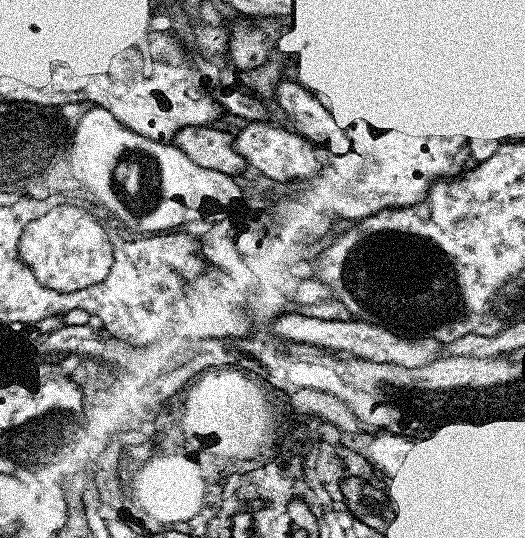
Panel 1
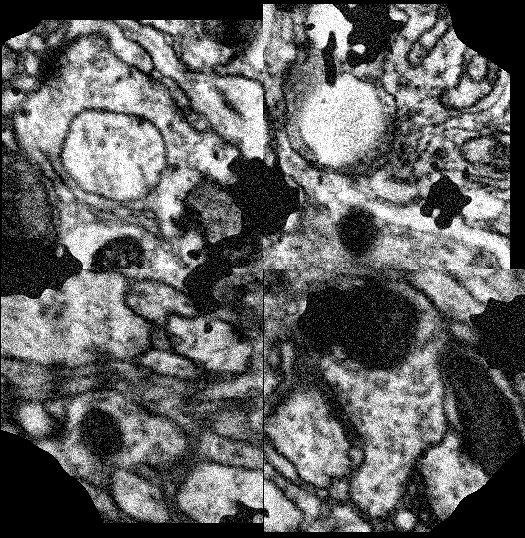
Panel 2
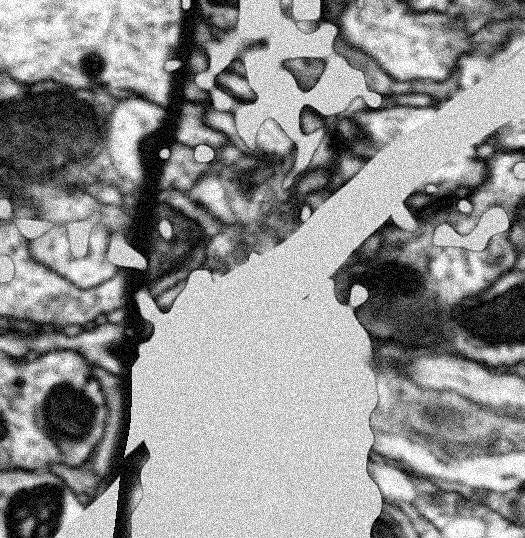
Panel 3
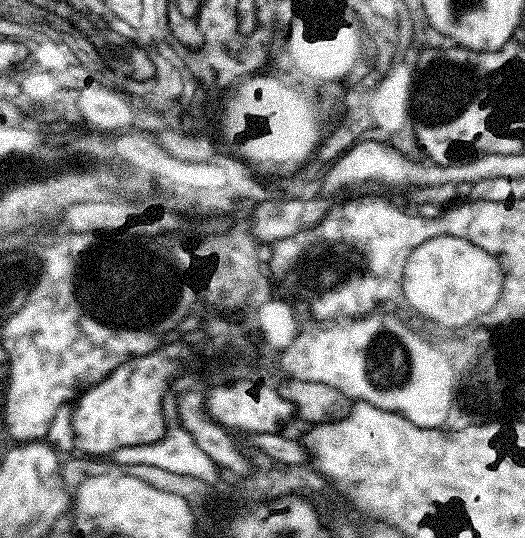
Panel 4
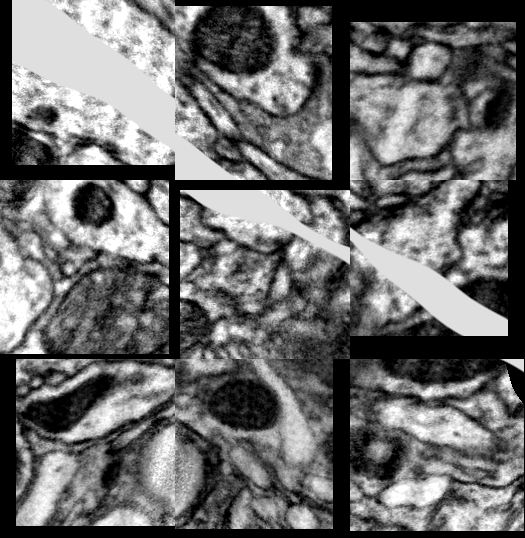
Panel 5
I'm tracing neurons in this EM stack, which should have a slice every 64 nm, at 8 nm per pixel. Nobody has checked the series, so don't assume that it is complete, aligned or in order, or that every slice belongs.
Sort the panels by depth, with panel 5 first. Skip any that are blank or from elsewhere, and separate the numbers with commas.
5, 3, 2, 4, 1

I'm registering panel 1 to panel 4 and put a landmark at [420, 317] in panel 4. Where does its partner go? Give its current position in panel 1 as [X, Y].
[100, 219]

